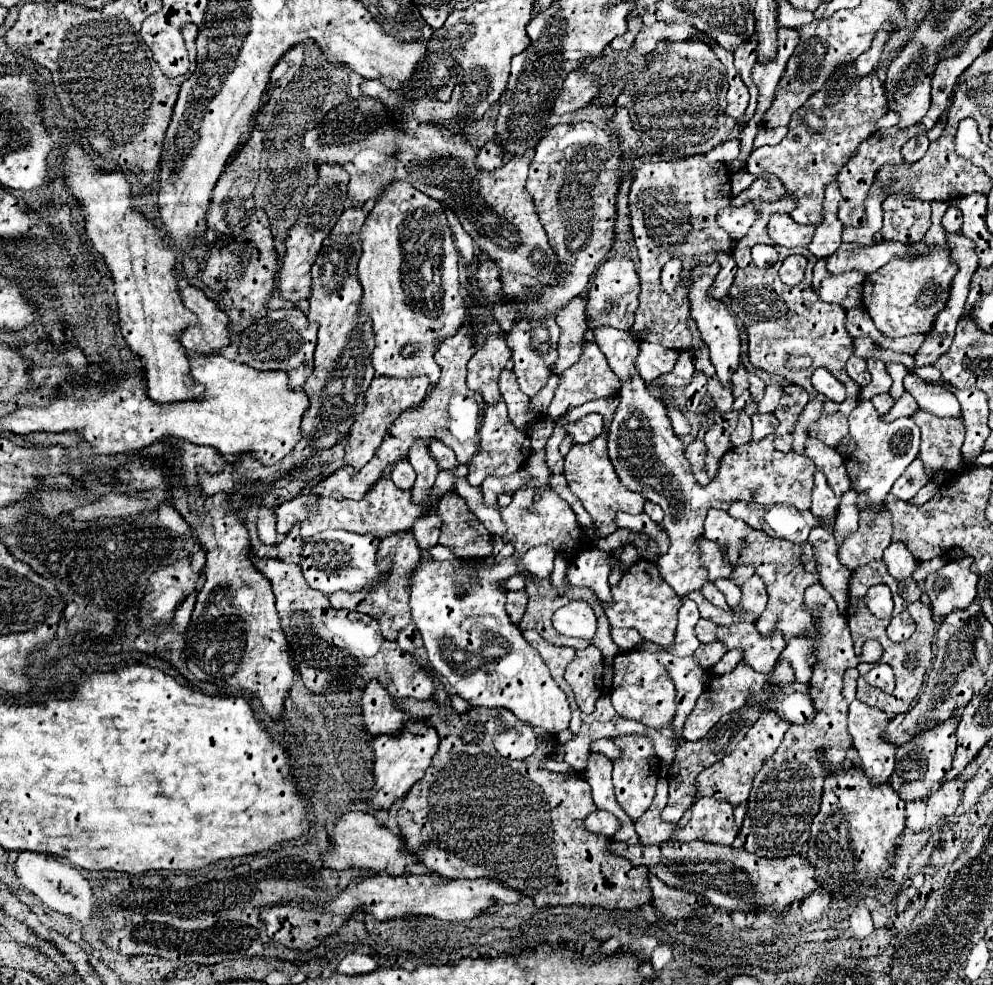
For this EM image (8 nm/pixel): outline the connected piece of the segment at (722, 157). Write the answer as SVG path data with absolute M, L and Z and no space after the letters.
M738 139L726 141L724 145L718 145L716 149L712 149L710 153L704 155L706 161L732 161L738 157Z

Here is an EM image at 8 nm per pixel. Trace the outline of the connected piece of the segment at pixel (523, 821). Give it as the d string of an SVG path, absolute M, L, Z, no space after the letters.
M472 707L462 715L430 715L426 719L426 725L436 729L440 747L430 769L422 781L408 791L398 811L398 827L402 831L406 849L414 853L430 871L436 871L442 877L496 879L504 887L512 887L530 897L536 907L590 903L604 909L630 911L650 903L652 895L648 889L648 869L636 867L628 859L612 855L608 851L608 837L584 831L584 817L596 811L586 779L580 775L564 775L540 769L540 751L534 751L534 755L522 761L512 761L498 755L492 739L506 727L500 727L496 717L502 717L506 727L516 723L510 711L490 707Z

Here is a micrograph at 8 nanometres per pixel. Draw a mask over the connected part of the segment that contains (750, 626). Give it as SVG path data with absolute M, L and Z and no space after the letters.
M742 617L730 627L720 627L718 641L726 649L742 649L744 663L750 665L758 673L770 673L778 663L778 653L786 647L782 635L760 637L754 629L754 617Z

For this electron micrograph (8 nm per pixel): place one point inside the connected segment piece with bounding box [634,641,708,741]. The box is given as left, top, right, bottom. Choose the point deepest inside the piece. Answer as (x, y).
(689, 680)

